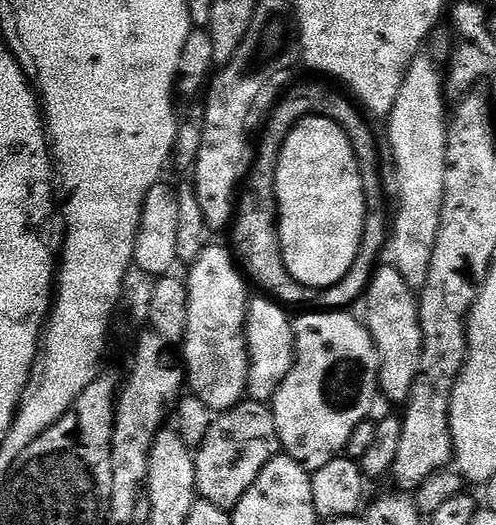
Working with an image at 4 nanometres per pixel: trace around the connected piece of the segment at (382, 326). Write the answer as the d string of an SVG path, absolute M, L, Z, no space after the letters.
M382 266L375 271L364 297L364 323L372 334L380 358L378 391L398 406L405 405L409 400L422 361L422 327L418 302L415 289L410 288L408 282L404 282L404 274L400 274L400 270L393 266Z

